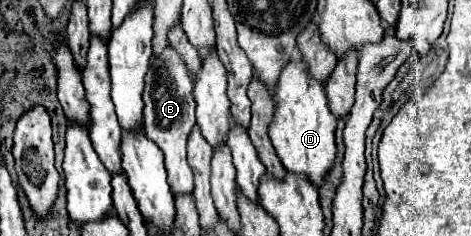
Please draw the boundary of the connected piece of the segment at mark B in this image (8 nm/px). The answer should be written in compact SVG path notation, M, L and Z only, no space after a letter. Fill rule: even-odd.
M169 46L167 52L157 60L151 60L145 84L145 136L153 140L165 154L165 168L169 176L169 186L175 196L193 194L193 172L187 164L187 136L195 128L195 100L193 100L193 82L185 72L185 64L179 54Z

